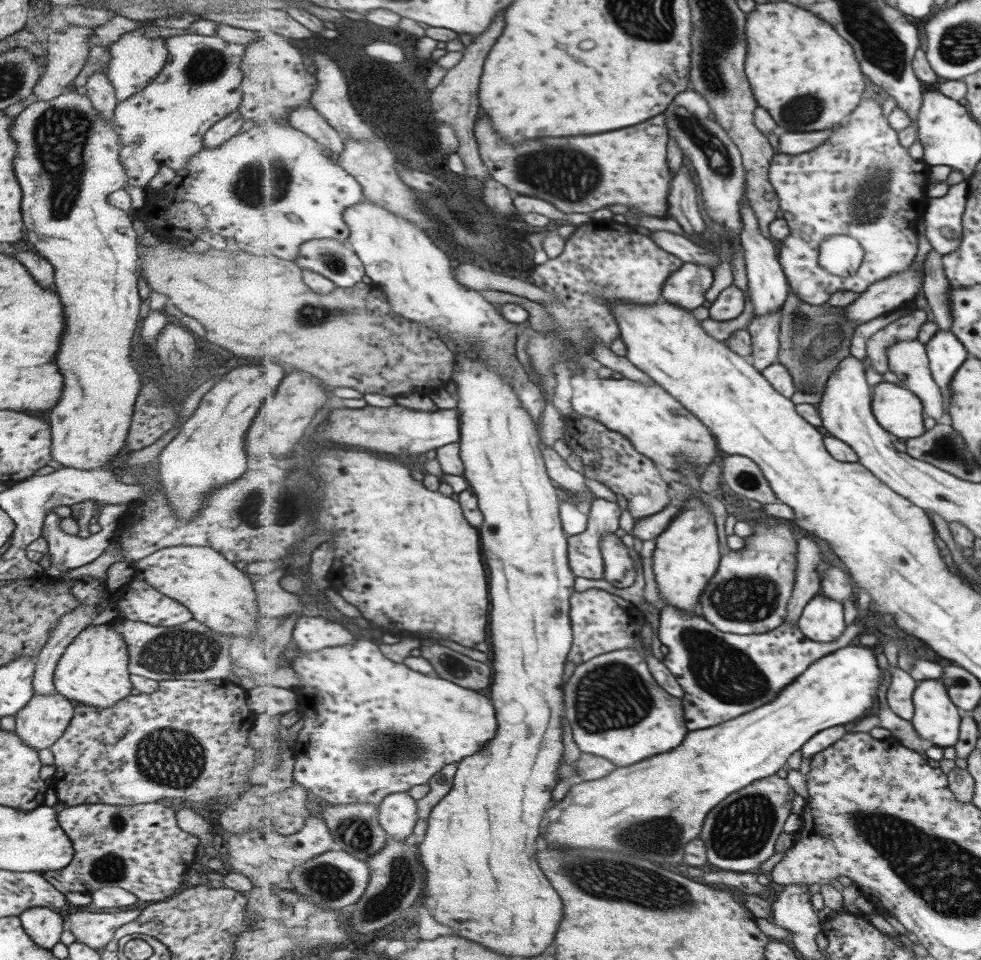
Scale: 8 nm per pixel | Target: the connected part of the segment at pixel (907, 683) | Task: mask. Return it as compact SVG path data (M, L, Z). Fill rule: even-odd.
M899 669L895 670L895 676L891 678L886 694L891 710L905 721L913 721L915 717L914 692L920 682L912 677L911 673Z

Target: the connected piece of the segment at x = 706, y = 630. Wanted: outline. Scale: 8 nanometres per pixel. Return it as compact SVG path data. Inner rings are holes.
M665 602L660 611L658 637L669 646L669 660L664 664L677 676L685 688L687 728L709 729L739 719L760 706L769 704L789 684L793 684L814 662L824 656L851 646L860 628L854 624L837 640L827 643L811 640L797 623L783 623L774 631L756 635L740 635L719 630L700 612L691 616L680 608Z

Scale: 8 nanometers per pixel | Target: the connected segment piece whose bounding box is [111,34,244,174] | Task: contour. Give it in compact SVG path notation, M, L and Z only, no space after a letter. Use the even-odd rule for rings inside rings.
M185 34L166 38L166 63L146 87L118 101L111 122L117 133L119 148L129 143L169 142L169 158L161 160L171 170L181 171L187 159L202 149L204 132L233 112L241 100L239 70L244 46L230 44L213 34Z

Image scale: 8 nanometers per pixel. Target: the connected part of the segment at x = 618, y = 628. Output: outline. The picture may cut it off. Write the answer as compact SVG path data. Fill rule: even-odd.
M597 588L576 592L571 597L571 620L574 628L574 646L571 649L569 662L583 664L597 656L626 648L637 647L645 656L645 644L641 638L641 626L647 616L635 605L623 600L617 594Z

